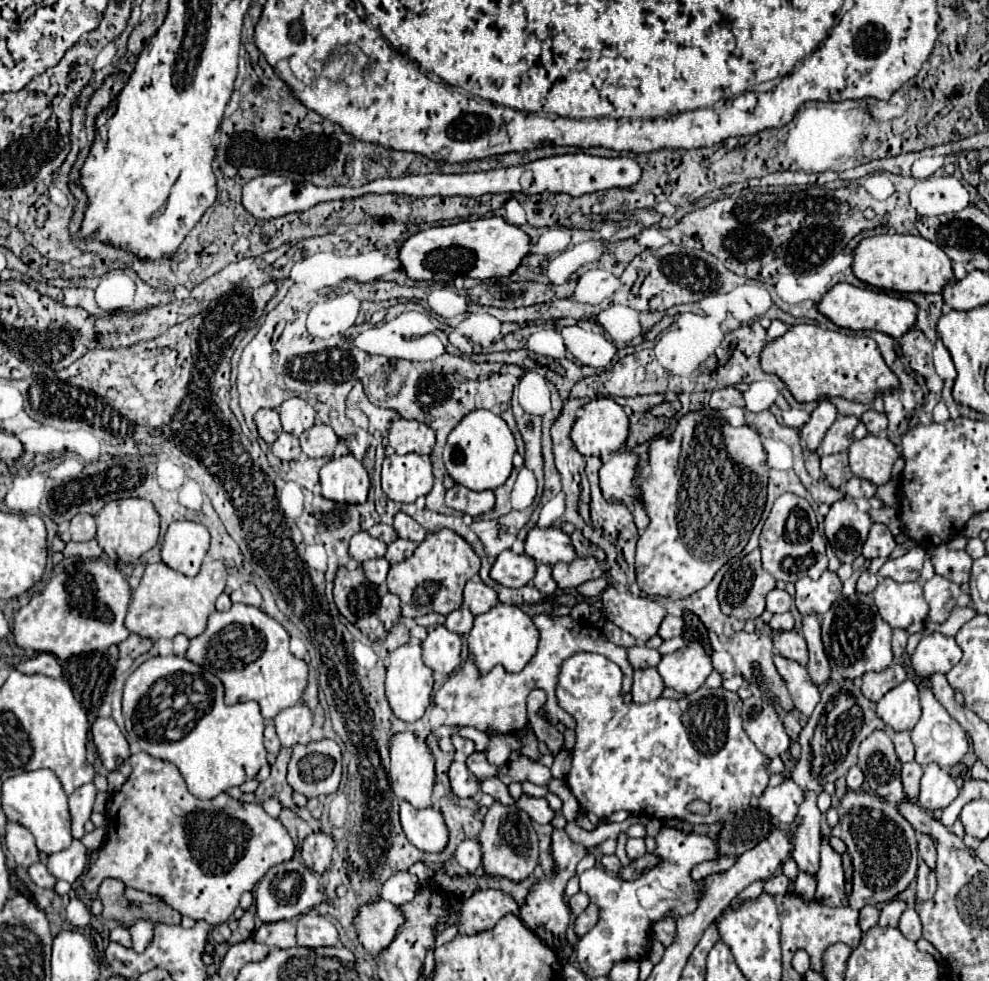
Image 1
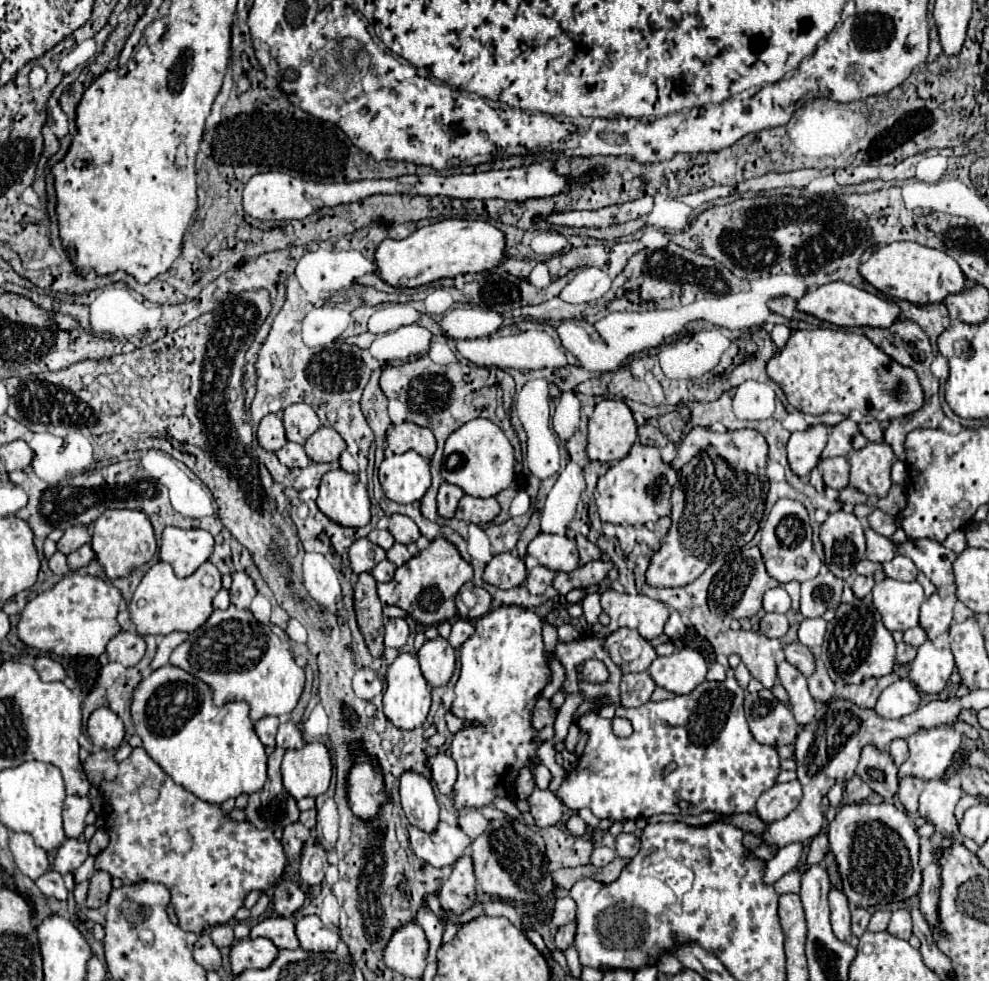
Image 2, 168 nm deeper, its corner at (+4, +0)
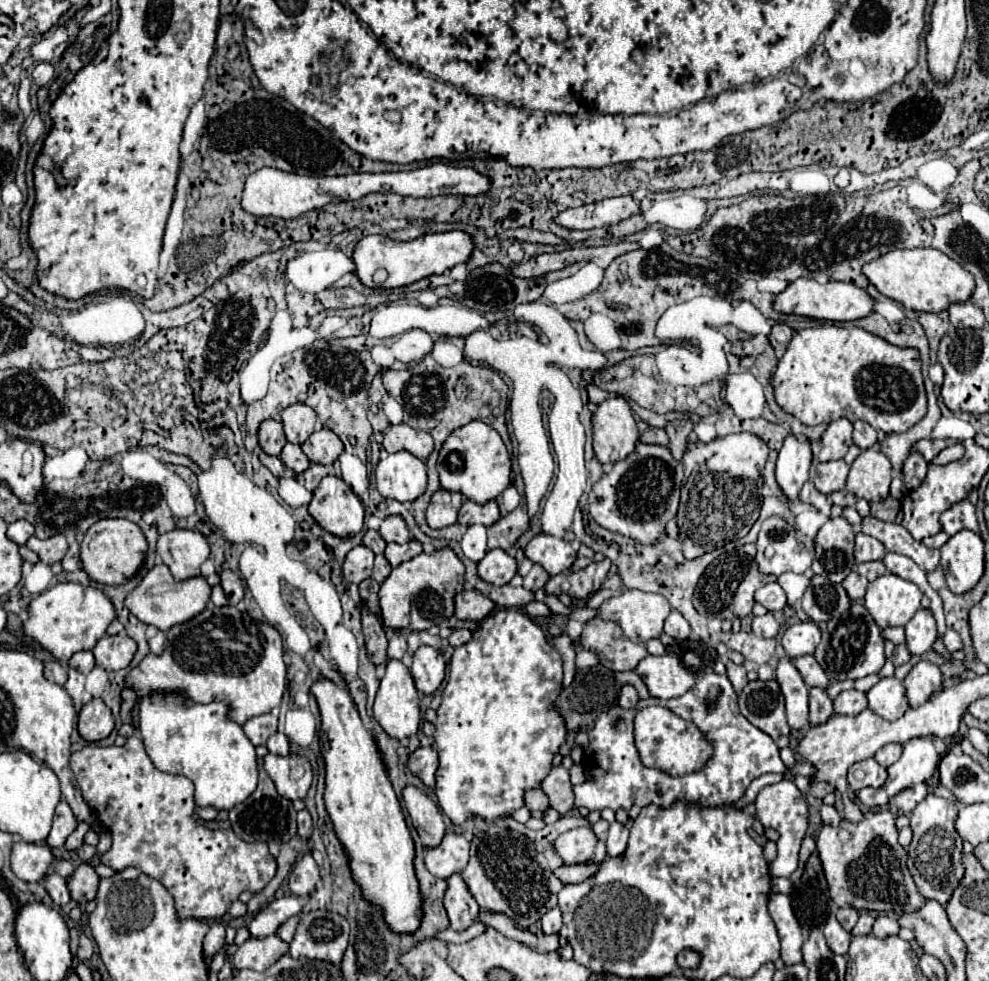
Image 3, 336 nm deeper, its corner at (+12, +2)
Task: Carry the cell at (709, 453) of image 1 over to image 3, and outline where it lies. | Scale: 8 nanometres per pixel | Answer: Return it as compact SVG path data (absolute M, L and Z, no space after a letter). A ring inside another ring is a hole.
M732 433L710 443L686 447L682 457L686 479L676 523L678 541L682 541L682 553L688 561L746 537L760 513L760 471L766 457L768 445L760 437L754 437L754 433Z

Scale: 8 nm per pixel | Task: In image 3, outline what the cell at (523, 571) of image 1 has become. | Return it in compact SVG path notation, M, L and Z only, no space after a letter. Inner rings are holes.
M492 549L478 563L478 577L492 585L506 585L516 575L516 559L502 549Z

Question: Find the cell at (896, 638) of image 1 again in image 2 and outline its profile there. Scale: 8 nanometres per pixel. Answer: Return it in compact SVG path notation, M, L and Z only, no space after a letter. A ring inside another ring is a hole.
M898 643L896 645L896 663L900 663L900 665L906 665L906 663L912 663L914 661L914 657L916 657L916 649L914 647L910 647L910 645L906 645L906 643Z

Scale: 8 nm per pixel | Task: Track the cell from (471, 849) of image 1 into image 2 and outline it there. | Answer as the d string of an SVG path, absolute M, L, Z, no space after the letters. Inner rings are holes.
M464 855L454 865L450 879L444 883L440 891L440 905L454 915L462 915L474 903L476 903L474 867L472 867L470 855Z

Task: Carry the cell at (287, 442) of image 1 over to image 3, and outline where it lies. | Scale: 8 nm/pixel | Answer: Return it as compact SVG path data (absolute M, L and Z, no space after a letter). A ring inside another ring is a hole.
M286 443L286 445L284 445L284 449L282 449L282 453L280 453L280 461L282 461L288 469L292 469L292 471L296 471L296 473L306 471L308 465L310 465L310 461L308 461L308 457L302 453L300 445L292 445L292 443Z

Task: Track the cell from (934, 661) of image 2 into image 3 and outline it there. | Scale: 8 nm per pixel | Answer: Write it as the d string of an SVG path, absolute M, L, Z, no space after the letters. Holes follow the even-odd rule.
M920 659L904 679L906 697L910 707L918 707L932 695L942 691L942 671L940 665Z

